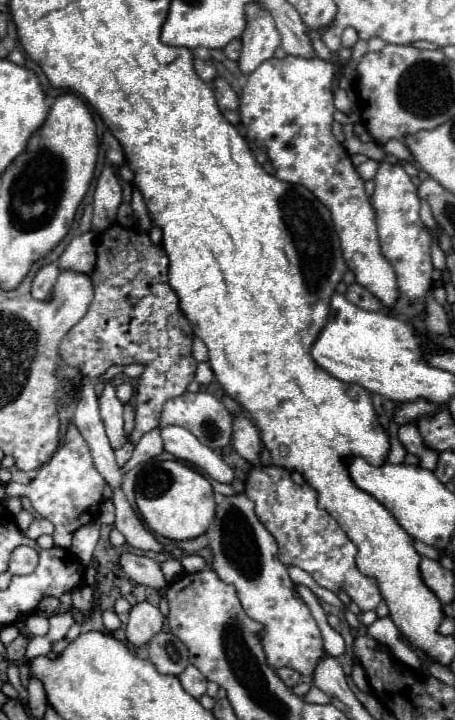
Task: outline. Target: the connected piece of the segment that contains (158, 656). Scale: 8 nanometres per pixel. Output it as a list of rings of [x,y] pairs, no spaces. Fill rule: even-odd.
[[[159,631],[149,643],[149,661],[157,667],[159,673],[179,675],[189,665],[187,647],[171,631]]]

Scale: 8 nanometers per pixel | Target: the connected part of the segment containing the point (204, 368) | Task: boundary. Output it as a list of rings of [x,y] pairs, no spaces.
[[[207,361],[199,363],[197,373],[195,373],[195,381],[197,381],[197,383],[201,383],[201,385],[207,385],[207,383],[211,383],[213,379],[215,379],[215,375],[213,375],[213,371],[211,371],[209,363],[207,363]]]

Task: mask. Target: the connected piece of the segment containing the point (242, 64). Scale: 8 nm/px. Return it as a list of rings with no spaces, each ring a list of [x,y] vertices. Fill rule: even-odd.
[[[257,1],[247,5],[247,29],[241,35],[241,43],[243,49],[239,57],[239,69],[243,75],[253,73],[263,61],[271,59],[275,49],[281,45],[273,17]]]

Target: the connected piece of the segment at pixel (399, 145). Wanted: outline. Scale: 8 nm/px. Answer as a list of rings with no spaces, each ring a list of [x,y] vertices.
[[[390,140],[383,145],[387,154],[394,155],[402,161],[414,163],[414,159],[405,144],[398,140]]]

